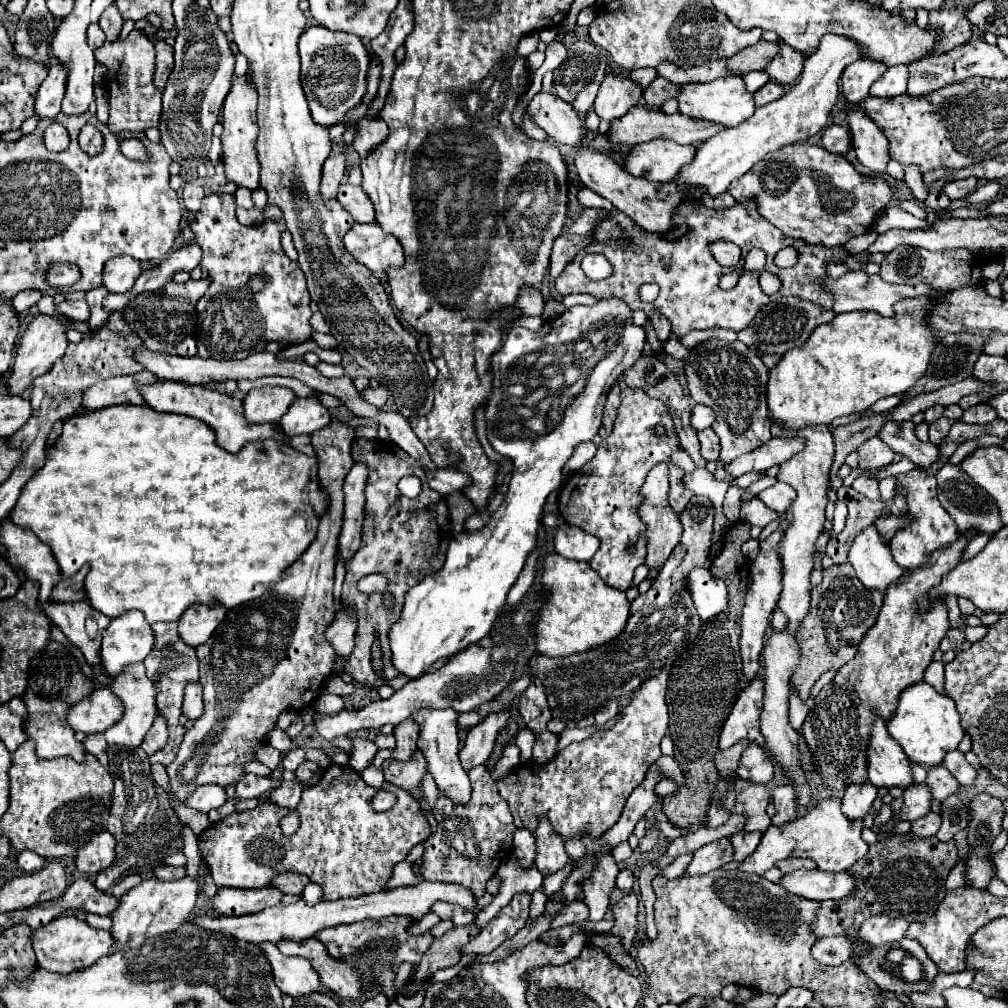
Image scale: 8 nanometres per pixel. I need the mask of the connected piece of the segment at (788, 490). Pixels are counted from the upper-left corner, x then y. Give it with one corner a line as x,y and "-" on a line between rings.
775,483
773,487
765,489
759,493
759,499
773,511
777,513
785,513
789,509
789,505
793,503
795,499
795,493
793,493
793,487
791,485
785,485
785,483

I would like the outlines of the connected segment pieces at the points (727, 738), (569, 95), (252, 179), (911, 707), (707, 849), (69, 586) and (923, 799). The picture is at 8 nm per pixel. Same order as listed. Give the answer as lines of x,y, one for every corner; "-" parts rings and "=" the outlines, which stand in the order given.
757,675
743,689
743,693
739,695
731,715
727,717
727,721
721,729
719,747
729,749
739,739
757,741
763,747
765,739
761,735
761,729
759,729
761,709
763,709
763,679
761,679
761,675
=
577,41
553,75
557,97
567,101
577,113
587,113
593,107
599,81
607,75
607,63
601,63
595,45
=
245,75
237,77
233,81
233,87
223,103
223,155
221,161
225,165
225,177
227,181
235,183
237,187
247,187
249,191
255,191
259,187
259,165
257,165
257,151
253,149
253,141
257,139
257,109
258,95
255,89
249,89
245,85
=
919,681
899,695
899,705
893,713
893,717
887,721
889,735
903,747
909,761
919,765
939,765
943,763
943,757
947,751
957,749
961,739
965,737
961,725
959,725
959,713
955,709
955,701
937,693
929,683
=
723,837
719,841
707,843
701,849
697,849
695,857
693,857
693,861
685,873
689,873
689,875
709,873
713,869
723,867
729,861
733,861
733,845
731,845
729,837
=
83,567
83,569
77,571
73,577
69,577
69,579
61,579
61,581
55,585
55,589
53,589
49,601
51,601
51,603
85,601
85,591
83,591
83,579
85,579
85,573
87,573
87,569
=
913,783
905,787
903,797
905,797
905,803
897,815
899,821
915,821
917,817
923,817
925,813
929,813
931,793
925,783

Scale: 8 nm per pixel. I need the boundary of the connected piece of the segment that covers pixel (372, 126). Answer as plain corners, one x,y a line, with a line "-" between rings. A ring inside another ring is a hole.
365,121
361,125
361,133
357,133
357,141
353,141
353,149
359,153
361,159
365,159
377,145
381,145
389,135
389,129
385,121

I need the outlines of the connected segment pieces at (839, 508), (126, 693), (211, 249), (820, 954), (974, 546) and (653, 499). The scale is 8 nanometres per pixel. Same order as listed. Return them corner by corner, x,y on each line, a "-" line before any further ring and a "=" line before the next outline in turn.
840,500
835,502
835,511
833,516
833,527
831,529
831,538
835,538
845,527
848,511
847,506
=
135,663
135,665
125,665
125,669
121,673
117,673
117,677
113,677
109,689
113,691
113,695
117,699
121,699
125,709
123,709
123,717
105,731
107,743
109,745
123,745
123,747
139,747
145,733
149,731
149,727
153,723
155,713
157,713
155,683
145,675
145,665
=
213,193
207,195
197,213
189,213
189,227
195,233
197,243
203,249
201,267
211,277
211,287
197,303
197,355
203,359
245,359
251,353
263,351
269,341
293,341
303,343
313,335
309,323
309,291
305,275
295,261
291,261
281,247
283,221
263,221
259,227
245,227
235,219
233,195
=
827,937
811,947
811,957
821,965
841,965
849,961
849,939
847,937
=
979,533
977,537
973,537
971,539
971,543
967,545
967,549
965,549
965,553
963,553
963,561
967,561
967,559
973,559
983,547
985,547
985,543
991,539
993,535
991,533
=
657,463
645,477
645,483
641,487
641,505
637,507
639,519
647,525
645,537
647,537
647,557
645,557
645,565
649,567
649,571
661,571
661,567
665,565
665,561
669,559
669,555
673,553
675,545
681,539
681,521
679,521
679,513
675,513
669,505
669,467
665,463

